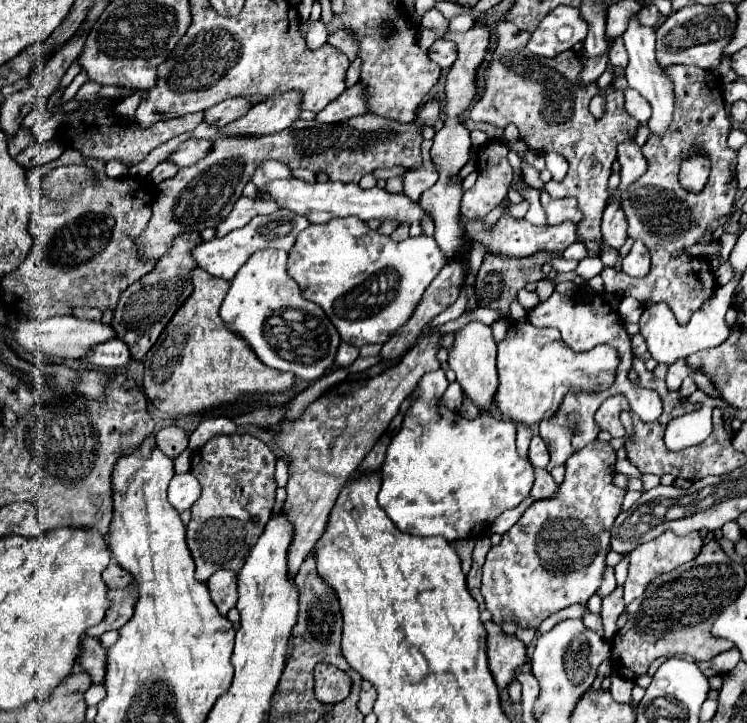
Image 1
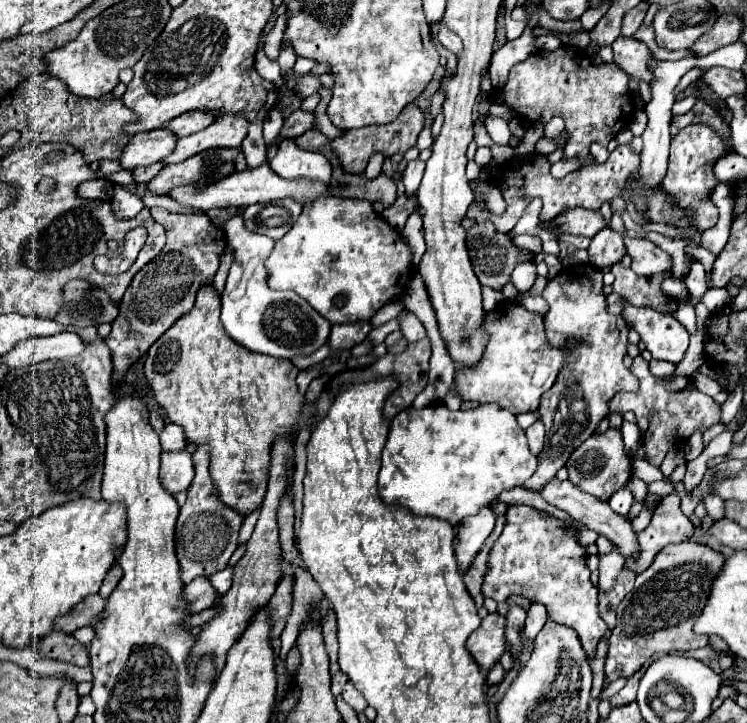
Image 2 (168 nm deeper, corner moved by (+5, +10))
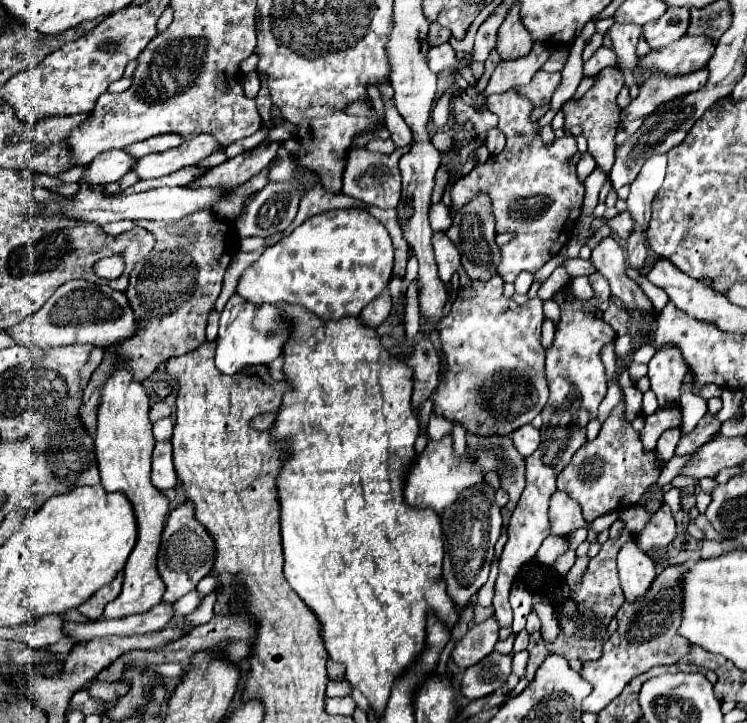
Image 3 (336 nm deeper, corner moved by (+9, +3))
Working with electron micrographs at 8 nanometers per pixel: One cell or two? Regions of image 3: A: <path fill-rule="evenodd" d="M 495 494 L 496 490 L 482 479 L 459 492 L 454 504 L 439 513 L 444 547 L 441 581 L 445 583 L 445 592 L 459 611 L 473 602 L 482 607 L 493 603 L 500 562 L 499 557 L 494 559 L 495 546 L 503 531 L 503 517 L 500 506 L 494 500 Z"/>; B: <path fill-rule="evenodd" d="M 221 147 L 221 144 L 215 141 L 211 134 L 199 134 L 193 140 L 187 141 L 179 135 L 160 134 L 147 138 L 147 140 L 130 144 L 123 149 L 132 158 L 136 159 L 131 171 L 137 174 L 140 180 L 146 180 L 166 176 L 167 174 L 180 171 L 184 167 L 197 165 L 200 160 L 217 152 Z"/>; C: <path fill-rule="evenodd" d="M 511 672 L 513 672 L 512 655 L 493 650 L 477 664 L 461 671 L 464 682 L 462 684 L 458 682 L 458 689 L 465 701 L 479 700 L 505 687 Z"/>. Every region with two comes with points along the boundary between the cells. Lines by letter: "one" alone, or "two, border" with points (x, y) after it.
A: two, border (493, 558), (486, 581), (477, 590), (474, 601)
B: two, border (185, 141), (170, 149), (146, 154), (136, 159)
C: one

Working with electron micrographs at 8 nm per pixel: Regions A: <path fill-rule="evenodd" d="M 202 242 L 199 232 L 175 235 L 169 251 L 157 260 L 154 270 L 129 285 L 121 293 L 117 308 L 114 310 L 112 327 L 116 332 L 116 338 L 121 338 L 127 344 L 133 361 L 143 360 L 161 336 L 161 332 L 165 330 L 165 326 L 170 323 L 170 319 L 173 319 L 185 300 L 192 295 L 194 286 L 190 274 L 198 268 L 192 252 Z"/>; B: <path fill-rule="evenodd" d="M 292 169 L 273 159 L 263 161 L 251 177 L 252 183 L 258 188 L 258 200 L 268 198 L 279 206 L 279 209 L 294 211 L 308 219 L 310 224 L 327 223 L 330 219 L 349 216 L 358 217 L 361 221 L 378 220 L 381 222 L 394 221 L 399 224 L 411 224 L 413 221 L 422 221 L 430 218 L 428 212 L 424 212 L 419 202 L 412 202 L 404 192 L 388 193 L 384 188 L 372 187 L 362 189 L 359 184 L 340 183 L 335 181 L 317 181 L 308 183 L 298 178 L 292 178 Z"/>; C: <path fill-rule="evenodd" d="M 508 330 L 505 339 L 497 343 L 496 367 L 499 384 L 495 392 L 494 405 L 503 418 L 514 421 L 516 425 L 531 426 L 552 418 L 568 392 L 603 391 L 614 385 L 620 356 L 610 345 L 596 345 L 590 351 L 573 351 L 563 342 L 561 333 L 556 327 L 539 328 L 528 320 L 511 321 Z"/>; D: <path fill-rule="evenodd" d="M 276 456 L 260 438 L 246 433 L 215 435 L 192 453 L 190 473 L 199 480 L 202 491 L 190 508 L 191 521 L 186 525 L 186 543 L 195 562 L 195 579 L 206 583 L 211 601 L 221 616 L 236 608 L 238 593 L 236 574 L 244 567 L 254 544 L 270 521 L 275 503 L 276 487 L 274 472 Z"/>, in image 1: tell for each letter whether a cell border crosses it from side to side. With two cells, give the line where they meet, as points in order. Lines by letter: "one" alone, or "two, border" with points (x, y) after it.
A: one
B: two, border (291, 178), (275, 178), (258, 189)
C: one
D: two, border (235, 574), (232, 570), (217, 570), (206, 582)

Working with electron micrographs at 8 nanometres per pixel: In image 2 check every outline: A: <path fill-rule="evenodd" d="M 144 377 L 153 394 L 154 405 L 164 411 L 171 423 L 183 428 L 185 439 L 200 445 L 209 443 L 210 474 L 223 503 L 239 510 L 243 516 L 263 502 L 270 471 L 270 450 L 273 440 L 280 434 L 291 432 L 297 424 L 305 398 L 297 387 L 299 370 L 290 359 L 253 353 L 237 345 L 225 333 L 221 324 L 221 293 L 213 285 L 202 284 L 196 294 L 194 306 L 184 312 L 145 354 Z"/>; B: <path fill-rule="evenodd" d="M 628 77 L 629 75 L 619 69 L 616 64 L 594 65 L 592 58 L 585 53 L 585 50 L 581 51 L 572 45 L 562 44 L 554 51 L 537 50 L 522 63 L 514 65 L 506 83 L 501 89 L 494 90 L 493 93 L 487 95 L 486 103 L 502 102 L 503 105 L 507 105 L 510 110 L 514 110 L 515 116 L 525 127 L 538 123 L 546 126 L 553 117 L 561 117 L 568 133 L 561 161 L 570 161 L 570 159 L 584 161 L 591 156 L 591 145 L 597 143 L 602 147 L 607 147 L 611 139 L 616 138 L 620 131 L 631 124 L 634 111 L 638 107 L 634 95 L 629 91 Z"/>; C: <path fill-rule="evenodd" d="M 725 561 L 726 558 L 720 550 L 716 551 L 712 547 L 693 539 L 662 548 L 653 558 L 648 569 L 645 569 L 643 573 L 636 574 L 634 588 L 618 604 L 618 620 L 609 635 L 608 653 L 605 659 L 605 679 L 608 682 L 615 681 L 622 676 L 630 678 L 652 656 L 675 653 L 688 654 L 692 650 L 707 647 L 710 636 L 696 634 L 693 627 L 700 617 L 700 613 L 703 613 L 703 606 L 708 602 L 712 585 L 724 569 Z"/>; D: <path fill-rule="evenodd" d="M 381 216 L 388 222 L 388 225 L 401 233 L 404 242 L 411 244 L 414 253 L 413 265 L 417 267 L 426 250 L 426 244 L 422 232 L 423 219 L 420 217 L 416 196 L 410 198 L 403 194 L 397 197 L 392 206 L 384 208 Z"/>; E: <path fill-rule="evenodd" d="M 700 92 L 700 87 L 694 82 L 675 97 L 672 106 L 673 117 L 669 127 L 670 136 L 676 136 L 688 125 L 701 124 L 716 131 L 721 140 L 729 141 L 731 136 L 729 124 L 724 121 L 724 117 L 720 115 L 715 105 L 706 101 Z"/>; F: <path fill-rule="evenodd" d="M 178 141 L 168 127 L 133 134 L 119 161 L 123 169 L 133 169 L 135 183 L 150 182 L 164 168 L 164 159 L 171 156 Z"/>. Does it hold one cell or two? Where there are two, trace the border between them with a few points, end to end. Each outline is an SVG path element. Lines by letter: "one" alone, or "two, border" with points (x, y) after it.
A: one
B: one
C: one
D: two, border (416, 205), (405, 220), (400, 231)
E: two, border (675, 101), (687, 96), (692, 96), (695, 101), (686, 112), (676, 114), (673, 117)
F: two, border (163, 162), (158, 161), (136, 166), (133, 170)

